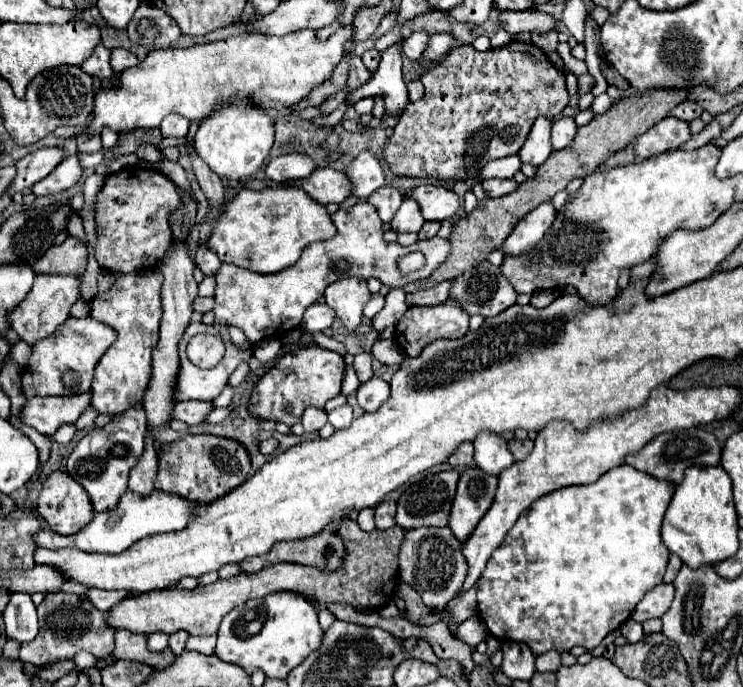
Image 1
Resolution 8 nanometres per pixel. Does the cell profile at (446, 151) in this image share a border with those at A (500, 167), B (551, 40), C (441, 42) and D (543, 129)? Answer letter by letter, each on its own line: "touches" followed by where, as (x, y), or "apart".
A: touches (493, 160)
B: touches (539, 47)
C: touches (442, 56)
D: touches (531, 129)

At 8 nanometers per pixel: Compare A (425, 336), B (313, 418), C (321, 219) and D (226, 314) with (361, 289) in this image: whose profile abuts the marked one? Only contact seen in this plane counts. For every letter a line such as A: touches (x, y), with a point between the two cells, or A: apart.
A: apart
B: apart
C: apart
D: touches (343, 280)

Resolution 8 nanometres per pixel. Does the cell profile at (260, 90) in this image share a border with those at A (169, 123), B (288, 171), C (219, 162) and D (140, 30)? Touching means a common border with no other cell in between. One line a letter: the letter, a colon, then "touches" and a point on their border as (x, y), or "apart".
A: touches (177, 115)
B: apart
C: touches (246, 100)
D: touches (159, 49)

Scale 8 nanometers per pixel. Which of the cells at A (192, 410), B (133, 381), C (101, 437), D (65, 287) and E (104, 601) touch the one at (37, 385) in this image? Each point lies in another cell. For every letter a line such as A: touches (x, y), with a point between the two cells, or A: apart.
A: apart
B: touches (107, 350)
C: apart
D: touches (53, 332)
E: apart

